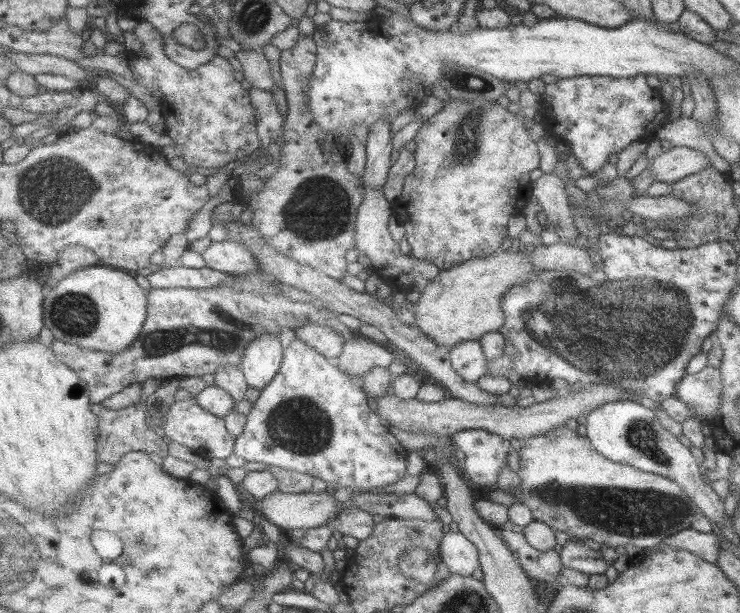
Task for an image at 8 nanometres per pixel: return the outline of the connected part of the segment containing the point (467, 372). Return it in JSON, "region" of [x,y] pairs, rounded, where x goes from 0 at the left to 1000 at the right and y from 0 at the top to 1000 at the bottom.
{"region":[[[627,558],[611,568],[609,577],[612,597],[630,622],[646,625],[649,617],[662,612],[664,597],[651,558]]]}

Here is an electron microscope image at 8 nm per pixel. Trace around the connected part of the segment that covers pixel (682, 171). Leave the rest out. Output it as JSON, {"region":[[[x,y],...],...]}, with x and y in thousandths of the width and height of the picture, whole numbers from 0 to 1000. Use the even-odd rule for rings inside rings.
{"region":[[[908,238],[881,259],[876,272],[882,277],[885,295],[911,299],[951,277],[958,268],[959,259],[953,248],[927,238]]]}

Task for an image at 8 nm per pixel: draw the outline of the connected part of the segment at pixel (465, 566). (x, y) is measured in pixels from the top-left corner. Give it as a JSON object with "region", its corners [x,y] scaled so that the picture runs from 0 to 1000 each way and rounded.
{"region":[[[609,865],[601,874],[599,910],[612,935],[624,940],[638,940],[651,927],[650,897],[622,865]]]}

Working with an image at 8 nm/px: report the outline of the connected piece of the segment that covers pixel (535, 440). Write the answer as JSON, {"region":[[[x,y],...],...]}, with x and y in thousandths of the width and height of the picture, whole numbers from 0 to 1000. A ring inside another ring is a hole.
{"region":[[[765,692],[736,710],[708,715],[697,726],[704,747],[703,768],[697,772],[703,791],[686,803],[697,809],[700,821],[708,821],[724,848],[738,853],[750,866],[758,865],[778,878],[799,878],[827,894],[855,887],[872,896],[889,892],[897,879],[932,861],[945,840],[941,821],[927,803],[922,803],[914,786],[822,750],[800,728],[795,713]]]}

